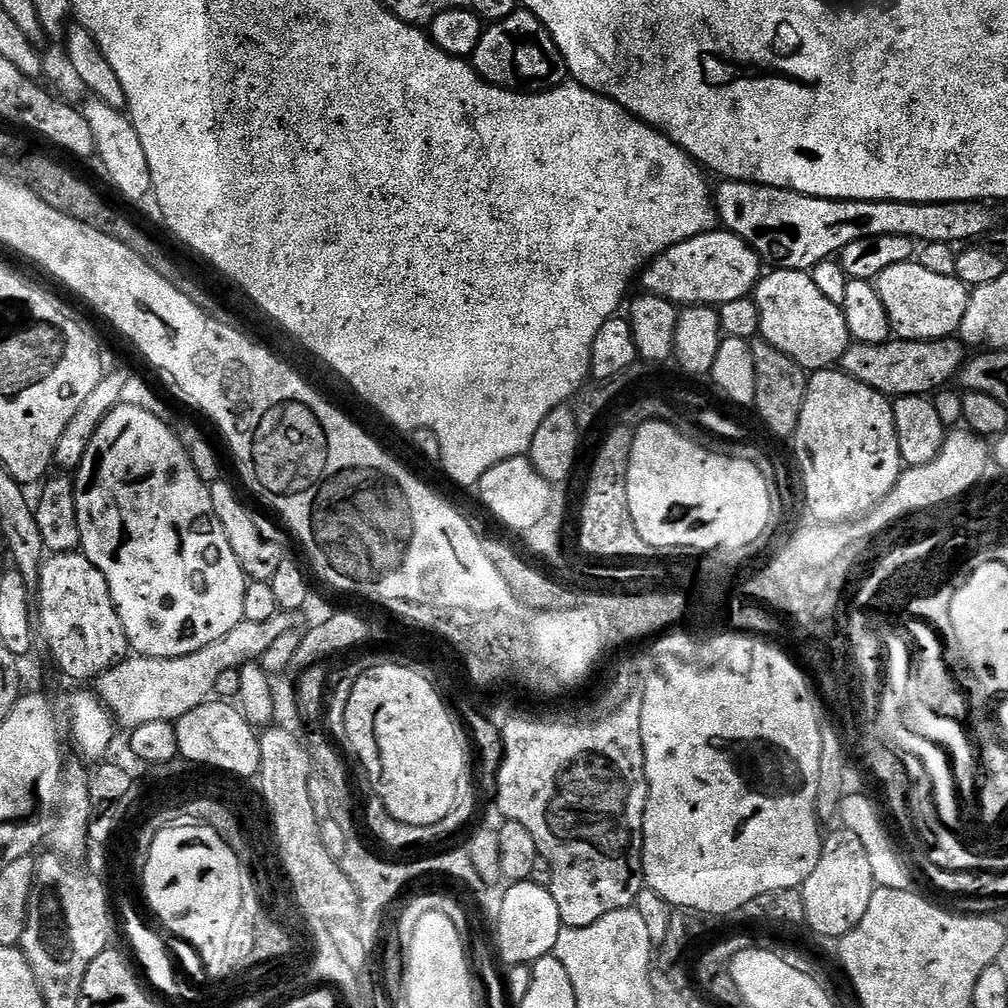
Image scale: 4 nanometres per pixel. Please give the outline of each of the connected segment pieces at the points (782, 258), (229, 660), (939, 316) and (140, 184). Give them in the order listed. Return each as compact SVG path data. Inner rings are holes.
M729 180L727 182L721 183L721 188L718 187L715 189L714 192L714 203L716 206L716 210L718 213L718 220L721 225L727 231L734 233L736 236L740 236L744 241L746 241L747 244L749 244L752 249L757 252L757 254L760 256L761 261L767 262L768 260L770 263L772 263L772 266L775 266L776 268L793 268L795 272L802 272L805 270L811 270L815 264L818 262L822 262L823 260L830 260L833 259L840 251L843 250L846 246L850 246L850 242L858 242L862 238L878 238L882 234L898 234L902 238L910 238L913 241L916 242L923 242L924 244L951 244L953 246L959 245L959 240L968 240L964 242L976 242L979 241L981 238L986 235L988 232L993 232L993 230L996 229L998 226L998 220L996 220L996 216L994 213L991 212L989 205L984 202L954 202L953 204L915 204L914 202L898 202L897 200L823 200L822 198L818 198L817 196L807 196L806 194L802 194L801 192L791 192L789 188L771 188L770 186L766 186L765 184L749 184L747 180Z
M283 610L274 614L274 618L266 618L266 622L250 622L241 620L230 634L218 638L218 642L210 642L210 646L202 646L194 654L186 654L182 658L150 658L133 655L125 658L110 670L98 677L98 695L104 705L112 713L117 725L131 730L146 722L159 720L181 720L190 710L209 703L213 699L218 678L226 670L241 668L243 664L259 661L287 632L296 628L297 613Z
M918 262L890 266L875 281L893 333L901 340L947 340L955 337L966 314L970 289L959 278L933 274Z
M88 98L88 101L82 104L82 111L90 131L94 133L95 155L100 156L100 164L104 167L109 182L128 200L149 199L152 190L150 162L146 162L142 138L138 138L138 130L134 130L132 121L121 109L106 106L106 102L95 98Z

